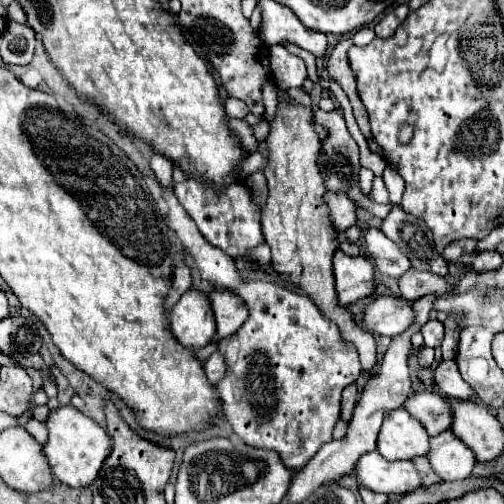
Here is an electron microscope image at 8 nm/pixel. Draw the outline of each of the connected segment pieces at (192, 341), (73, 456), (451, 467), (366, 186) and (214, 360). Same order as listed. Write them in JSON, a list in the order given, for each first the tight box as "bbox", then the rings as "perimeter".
[{"bbox":[170,289,216,349],"perimeter":[[[194,289],[186,291],[170,311],[170,329],[186,347],[200,349],[208,345],[216,337],[216,329],[206,295]]]},{"bbox":[44,405,112,487],"perimeter":[[[70,405],[60,407],[44,423],[50,431],[50,439],[44,447],[44,453],[50,461],[52,475],[68,487],[88,487],[96,479],[98,471],[102,469],[102,465],[112,449],[106,429],[102,429],[96,421],[92,421],[88,415],[80,413],[78,409],[70,407]]]},{"bbox":[428,431,476,481],"perimeter":[[[444,431],[438,437],[432,437],[430,443],[432,451],[428,453],[428,459],[440,479],[454,481],[472,475],[476,455],[458,437],[454,437],[452,431]]]},{"bbox":[360,167,374,199],"perimeter":[[[362,167],[362,169],[360,169],[360,187],[362,187],[362,193],[364,193],[368,199],[372,199],[372,197],[370,197],[370,191],[372,191],[372,179],[374,179],[374,173],[372,173],[370,169]]]},{"bbox":[204,351,226,385],"perimeter":[[[218,351],[212,353],[212,357],[204,361],[204,371],[206,371],[208,381],[212,385],[216,385],[224,377],[224,373],[226,373],[226,361],[222,361],[222,355]]]}]

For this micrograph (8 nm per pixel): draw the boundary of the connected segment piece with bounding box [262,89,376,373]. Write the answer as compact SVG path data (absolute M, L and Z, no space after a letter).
M290 89L288 93L294 103L278 103L278 113L270 123L272 131L268 137L270 163L264 171L268 179L268 201L262 211L262 233L272 249L272 267L284 279L300 287L312 301L332 317L342 333L342 341L354 345L360 355L360 365L364 373L372 373L376 365L376 341L374 335L354 323L348 307L338 303L332 273L332 255L338 249L338 233L330 225L328 209L324 203L324 177L318 173L316 155L320 149L318 135L312 125L310 95L302 89Z

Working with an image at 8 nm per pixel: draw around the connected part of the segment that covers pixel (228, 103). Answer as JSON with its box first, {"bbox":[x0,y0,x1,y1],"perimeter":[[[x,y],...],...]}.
{"bbox":[224,97,250,117],"perimeter":[[[232,97],[224,101],[224,107],[226,107],[226,113],[230,117],[246,117],[250,113],[244,101],[238,101],[238,99],[232,99]]]}

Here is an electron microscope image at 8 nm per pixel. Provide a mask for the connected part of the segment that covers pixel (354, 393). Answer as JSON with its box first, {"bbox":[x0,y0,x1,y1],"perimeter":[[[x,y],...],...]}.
{"bbox":[340,383,358,423],"perimeter":[[[352,383],[350,387],[346,387],[346,389],[342,391],[342,413],[340,413],[340,419],[342,419],[342,421],[346,421],[346,423],[350,421],[352,413],[354,413],[356,401],[358,401],[358,389],[356,389],[356,385]]]}

